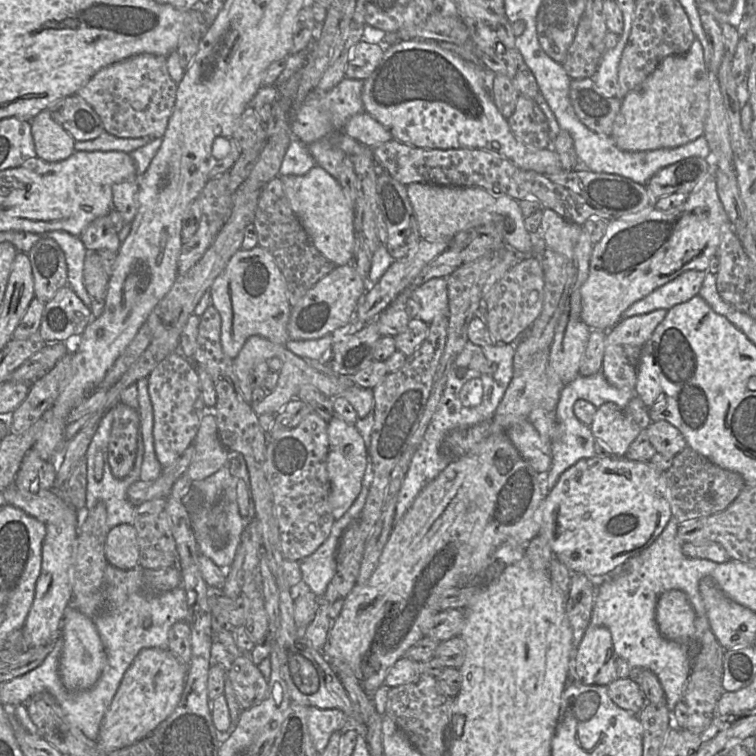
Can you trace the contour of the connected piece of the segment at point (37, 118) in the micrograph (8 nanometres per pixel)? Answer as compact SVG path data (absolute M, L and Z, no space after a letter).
M47 110L32 117L31 133L37 156L47 162L59 162L75 152L75 140Z

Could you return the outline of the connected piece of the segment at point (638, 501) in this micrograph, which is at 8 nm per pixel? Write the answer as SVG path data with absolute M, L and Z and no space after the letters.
M596 455L569 467L546 494L540 505L539 536L546 539L554 557L573 574L584 574L600 584L616 568L649 547L671 517L671 492L666 479L649 463Z

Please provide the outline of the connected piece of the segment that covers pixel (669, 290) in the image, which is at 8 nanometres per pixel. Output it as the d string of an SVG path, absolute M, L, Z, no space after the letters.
M687 270L670 282L655 289L627 308L622 319L650 313L654 310L669 310L698 295L707 271Z

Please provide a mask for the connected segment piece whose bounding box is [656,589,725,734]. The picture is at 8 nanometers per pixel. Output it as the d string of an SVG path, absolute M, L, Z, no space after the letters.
M669 590L659 596L656 605L656 622L661 635L685 646L689 652L690 670L683 696L683 702L687 707L687 718L683 730L698 734L704 731L712 721L717 701L725 692L721 682L724 649L711 630L698 632L695 621L694 609L683 591Z

